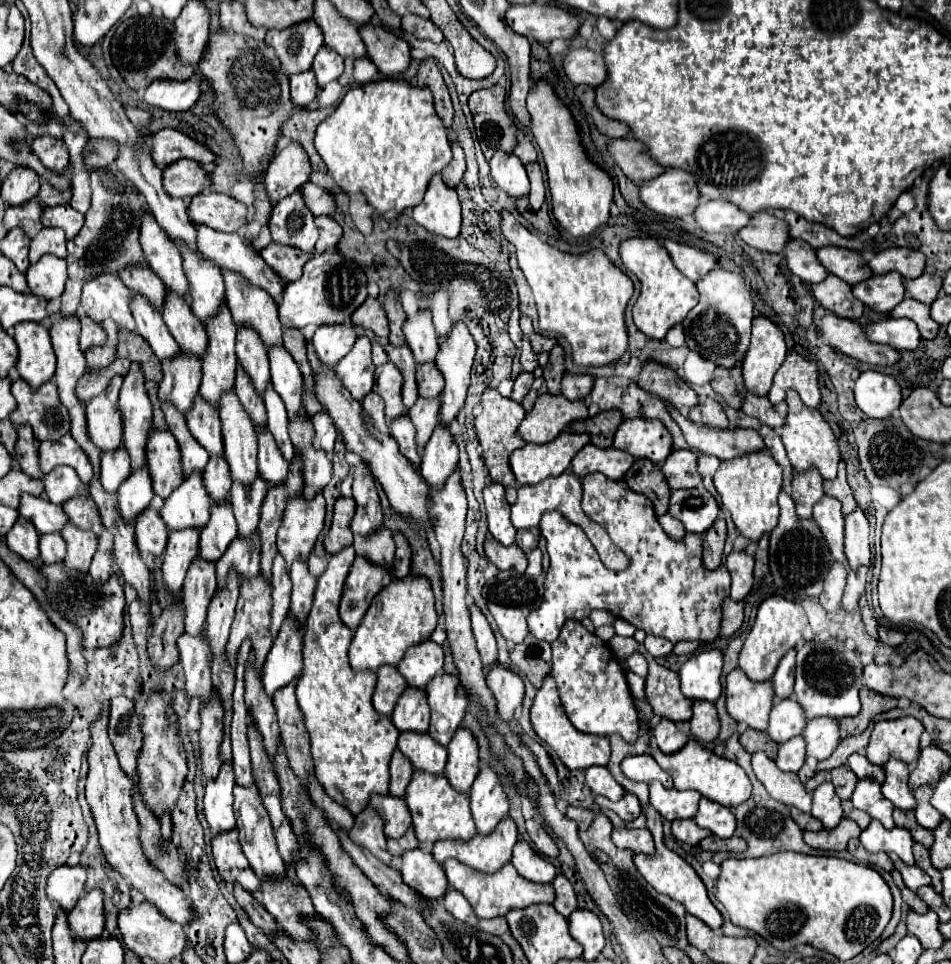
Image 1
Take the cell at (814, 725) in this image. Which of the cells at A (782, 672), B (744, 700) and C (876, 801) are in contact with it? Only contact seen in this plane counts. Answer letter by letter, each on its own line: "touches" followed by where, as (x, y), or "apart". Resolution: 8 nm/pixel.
A: apart
B: apart
C: apart

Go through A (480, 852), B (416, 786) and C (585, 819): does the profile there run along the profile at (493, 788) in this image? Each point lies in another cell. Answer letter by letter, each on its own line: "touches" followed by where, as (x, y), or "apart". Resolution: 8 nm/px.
A: touches (494, 828)
B: touches (471, 813)
C: apart

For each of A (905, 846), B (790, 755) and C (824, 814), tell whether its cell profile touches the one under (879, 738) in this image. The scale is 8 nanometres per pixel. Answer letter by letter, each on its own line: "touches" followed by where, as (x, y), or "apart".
A: apart
B: apart
C: apart

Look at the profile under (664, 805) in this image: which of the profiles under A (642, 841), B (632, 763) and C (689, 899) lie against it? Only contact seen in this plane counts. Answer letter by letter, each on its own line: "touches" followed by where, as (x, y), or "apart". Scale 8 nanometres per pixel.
A: apart
B: touches (661, 784)
C: touches (656, 810)

